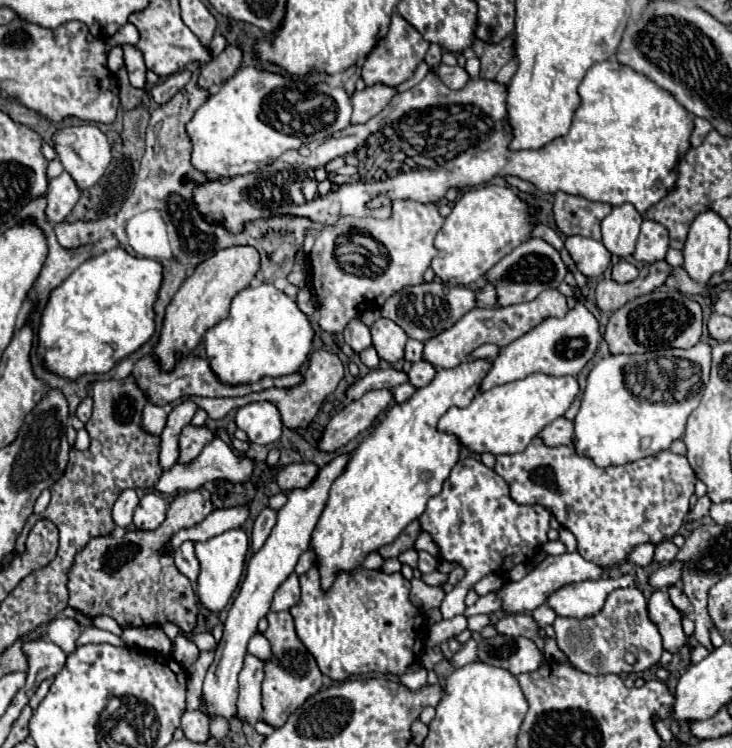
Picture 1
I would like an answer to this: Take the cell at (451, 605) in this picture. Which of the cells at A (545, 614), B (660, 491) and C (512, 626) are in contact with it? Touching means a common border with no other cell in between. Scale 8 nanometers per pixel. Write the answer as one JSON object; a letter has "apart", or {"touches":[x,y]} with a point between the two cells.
{"A":"apart","B":{"touches":[513,499]},"C":"apart"}

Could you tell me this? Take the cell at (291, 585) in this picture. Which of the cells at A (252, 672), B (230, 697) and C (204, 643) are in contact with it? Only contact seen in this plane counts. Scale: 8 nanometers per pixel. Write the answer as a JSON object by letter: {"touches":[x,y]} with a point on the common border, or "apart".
{"A":"apart","B":{"touches":[276,590]},"C":"apart"}

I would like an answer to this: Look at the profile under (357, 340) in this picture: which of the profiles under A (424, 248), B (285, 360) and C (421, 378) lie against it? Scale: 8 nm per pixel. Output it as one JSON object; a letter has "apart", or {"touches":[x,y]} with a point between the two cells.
{"A":{"touches":[348,322]},"B":"apart","C":"apart"}

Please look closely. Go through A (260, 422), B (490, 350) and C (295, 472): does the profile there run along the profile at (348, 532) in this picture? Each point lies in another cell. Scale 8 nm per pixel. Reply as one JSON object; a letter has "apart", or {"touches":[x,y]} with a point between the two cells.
{"A":"apart","B":{"touches":[480,358]},"C":"apart"}

